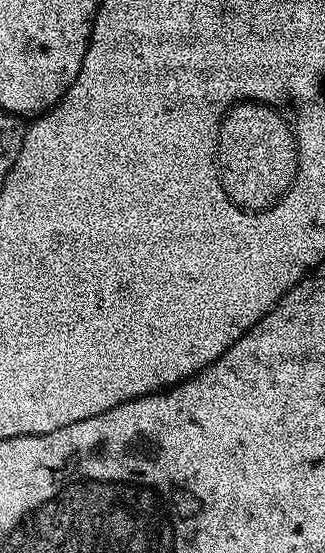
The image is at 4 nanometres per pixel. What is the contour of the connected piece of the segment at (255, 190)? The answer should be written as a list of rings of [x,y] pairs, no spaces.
[[[239,102],[233,105],[230,111],[226,113],[226,117],[223,118],[222,125],[218,131],[218,176],[222,179],[226,197],[243,210],[265,210],[272,207],[273,204],[277,204],[279,198],[292,186],[292,182],[298,173],[298,141],[296,139],[295,129],[291,125],[289,128],[286,125],[285,118],[274,108],[277,107],[271,106],[266,102]]]

